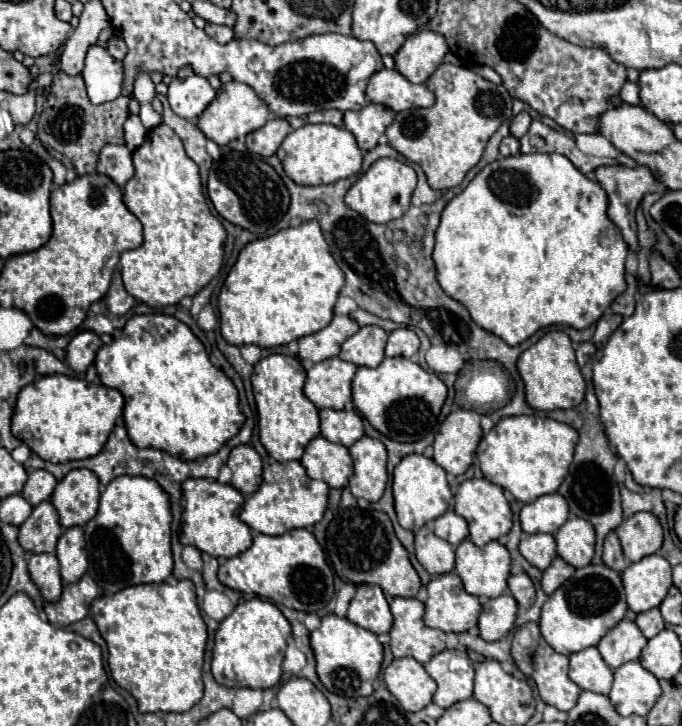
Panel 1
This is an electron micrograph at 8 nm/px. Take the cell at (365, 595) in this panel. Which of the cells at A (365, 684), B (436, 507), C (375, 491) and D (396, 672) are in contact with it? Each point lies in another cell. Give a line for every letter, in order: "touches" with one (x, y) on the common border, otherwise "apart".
A: touches (361, 626)
B: apart
C: apart
D: apart

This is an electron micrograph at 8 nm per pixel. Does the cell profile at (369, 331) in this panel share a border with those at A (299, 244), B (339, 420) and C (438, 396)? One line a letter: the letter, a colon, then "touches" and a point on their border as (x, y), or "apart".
A: apart
B: apart
C: touches (370, 366)

